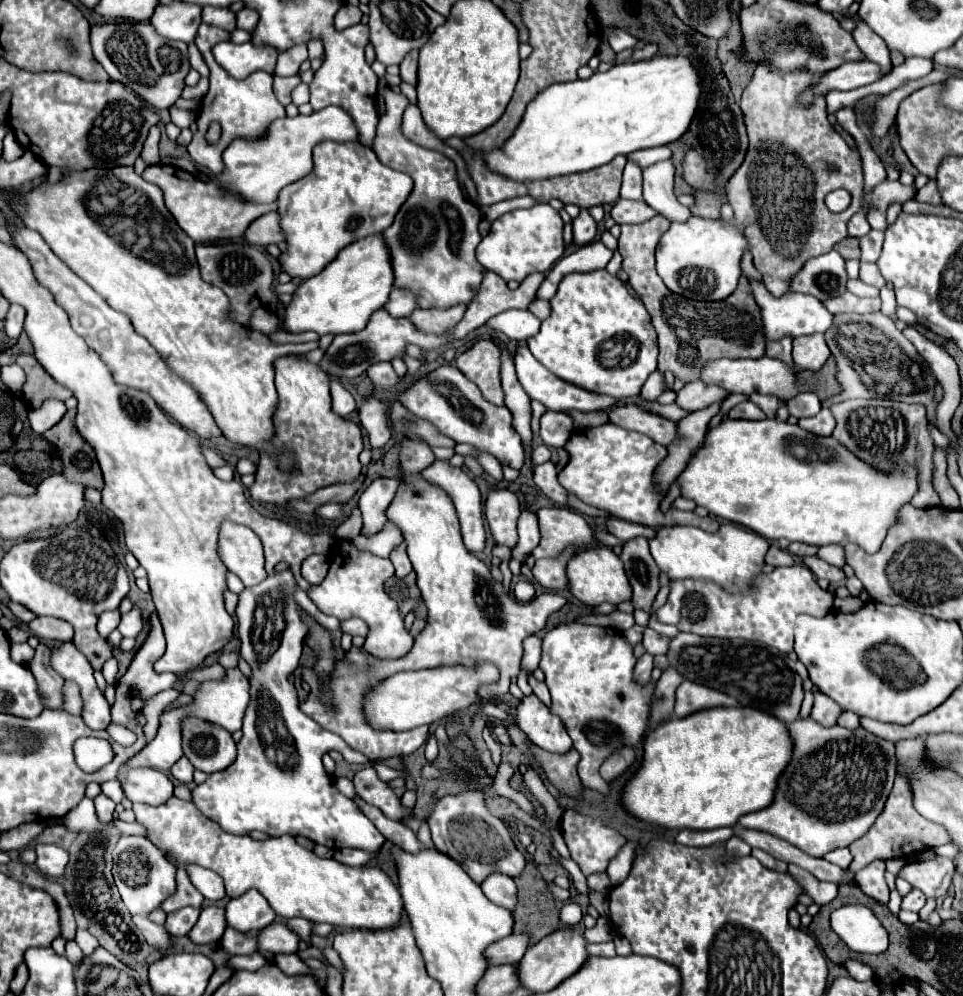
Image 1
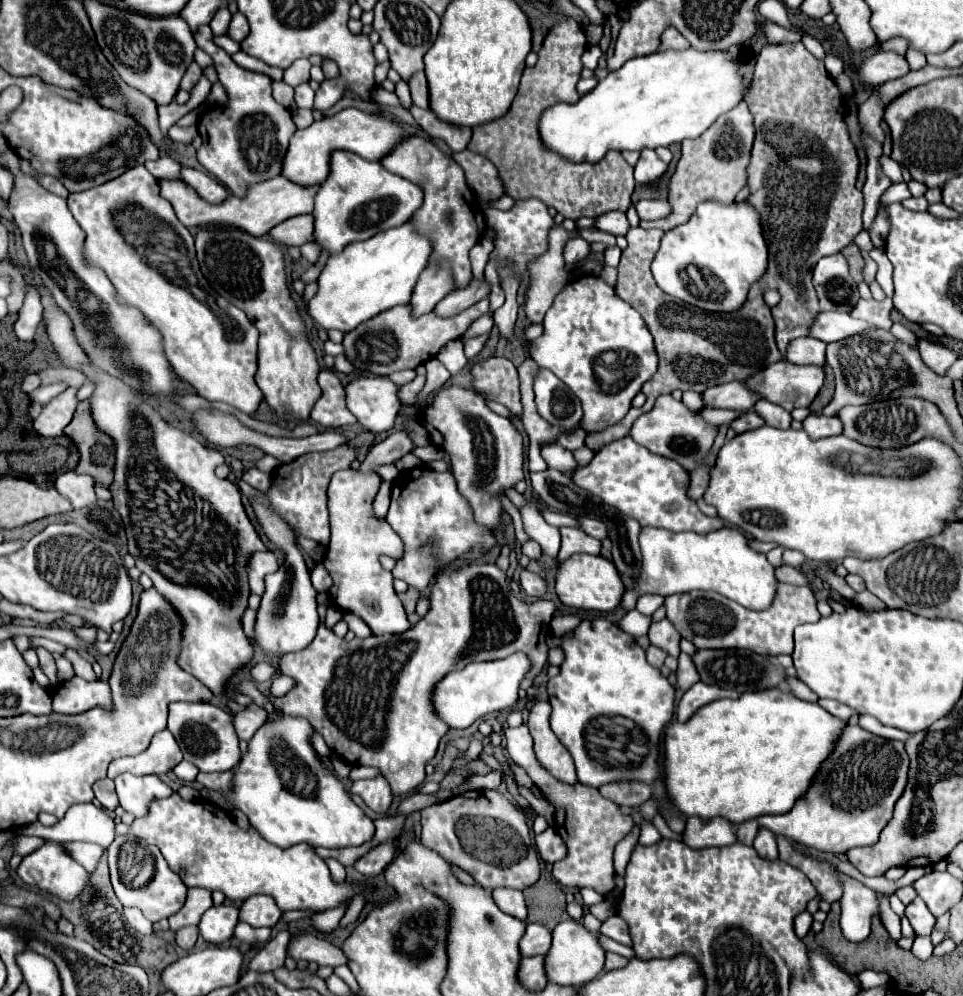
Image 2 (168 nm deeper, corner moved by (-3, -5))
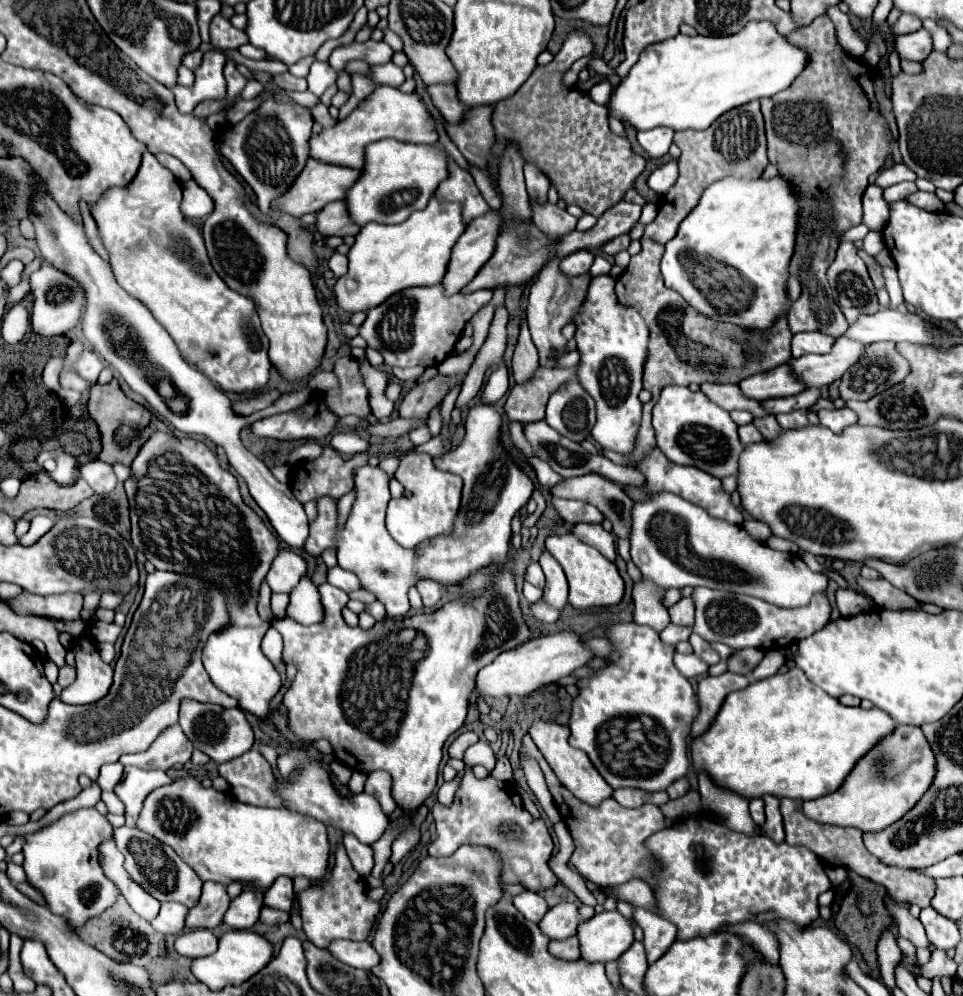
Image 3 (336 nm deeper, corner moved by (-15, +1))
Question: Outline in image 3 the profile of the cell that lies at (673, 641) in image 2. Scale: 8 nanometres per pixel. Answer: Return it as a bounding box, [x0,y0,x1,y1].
[670,598,694,626]

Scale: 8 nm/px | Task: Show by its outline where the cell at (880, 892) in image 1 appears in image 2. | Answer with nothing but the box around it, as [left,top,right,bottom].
[880,894,902,940]

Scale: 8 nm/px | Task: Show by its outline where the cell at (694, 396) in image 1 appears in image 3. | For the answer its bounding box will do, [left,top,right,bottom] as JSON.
[738,364,804,402]

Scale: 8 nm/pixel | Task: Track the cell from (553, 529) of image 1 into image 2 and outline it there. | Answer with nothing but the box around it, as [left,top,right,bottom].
[558,526,600,562]

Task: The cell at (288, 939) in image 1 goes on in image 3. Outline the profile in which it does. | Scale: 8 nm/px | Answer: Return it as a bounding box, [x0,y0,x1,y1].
[328,940,380,970]

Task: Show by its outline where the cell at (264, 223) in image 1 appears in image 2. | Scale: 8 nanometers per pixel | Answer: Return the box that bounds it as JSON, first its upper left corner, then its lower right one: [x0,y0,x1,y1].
[270,216,314,246]

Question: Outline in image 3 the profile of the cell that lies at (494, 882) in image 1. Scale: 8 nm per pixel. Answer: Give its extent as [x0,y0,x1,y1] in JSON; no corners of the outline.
[512,890,548,922]

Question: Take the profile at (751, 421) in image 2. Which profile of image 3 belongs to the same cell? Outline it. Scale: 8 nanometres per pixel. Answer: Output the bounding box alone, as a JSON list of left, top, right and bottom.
[752,414,782,440]

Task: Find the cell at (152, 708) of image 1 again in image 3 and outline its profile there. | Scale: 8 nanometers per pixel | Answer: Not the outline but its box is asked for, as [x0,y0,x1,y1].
[178,698,254,764]

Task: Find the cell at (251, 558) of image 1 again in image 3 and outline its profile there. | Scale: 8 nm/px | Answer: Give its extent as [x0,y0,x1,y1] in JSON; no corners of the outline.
[266,548,308,594]

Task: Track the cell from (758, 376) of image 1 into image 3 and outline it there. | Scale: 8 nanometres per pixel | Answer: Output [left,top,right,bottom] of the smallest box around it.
[788,338,862,388]

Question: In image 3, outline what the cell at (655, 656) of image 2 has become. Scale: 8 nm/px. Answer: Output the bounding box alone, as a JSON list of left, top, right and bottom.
[660,624,692,646]

